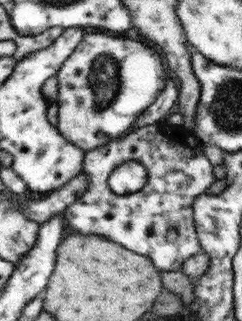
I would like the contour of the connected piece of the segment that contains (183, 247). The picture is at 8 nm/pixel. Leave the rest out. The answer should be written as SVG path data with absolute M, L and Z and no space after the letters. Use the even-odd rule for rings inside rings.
M161 121L86 152L84 172L88 175L88 188L65 209L64 220L83 235L103 235L149 257L160 271L180 270L183 262L202 251L194 227L193 203L198 195L207 195L219 179L215 163L203 151L203 143L191 134L181 126ZM126 161L142 163L150 176L141 191L119 195L110 188L109 178Z

